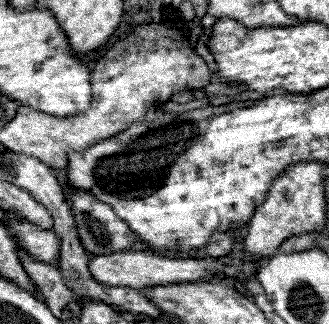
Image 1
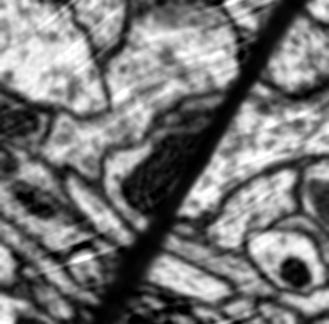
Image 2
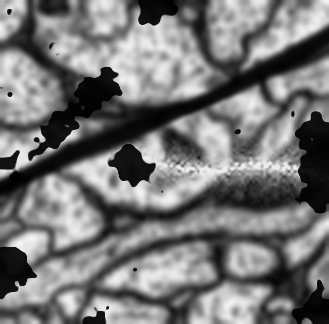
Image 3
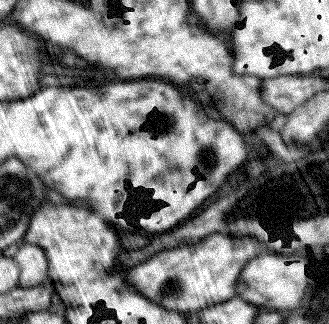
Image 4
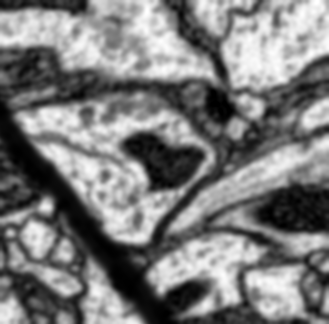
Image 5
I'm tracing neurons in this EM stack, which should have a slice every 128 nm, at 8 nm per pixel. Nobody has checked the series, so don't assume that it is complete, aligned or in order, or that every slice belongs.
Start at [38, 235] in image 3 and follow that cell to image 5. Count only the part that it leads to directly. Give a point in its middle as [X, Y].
[64, 255]

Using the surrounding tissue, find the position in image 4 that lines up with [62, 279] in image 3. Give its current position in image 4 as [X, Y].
[67, 293]

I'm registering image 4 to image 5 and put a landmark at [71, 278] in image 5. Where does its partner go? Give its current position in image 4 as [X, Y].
[44, 306]

